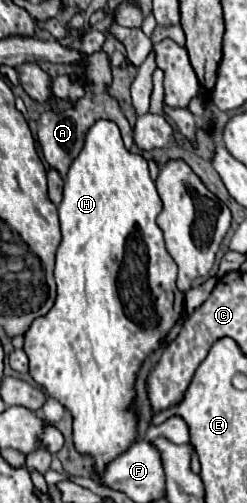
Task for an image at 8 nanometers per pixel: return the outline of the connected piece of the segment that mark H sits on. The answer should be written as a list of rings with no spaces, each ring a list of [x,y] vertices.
[[[97,120],[87,136],[85,136],[85,144],[83,150],[79,152],[79,156],[73,160],[73,164],[69,166],[67,178],[65,178],[65,188],[63,188],[63,200],[59,204],[59,222],[61,222],[61,234],[63,240],[59,244],[57,250],[57,262],[55,262],[55,280],[57,280],[57,300],[55,306],[51,308],[51,312],[43,318],[37,318],[31,328],[25,334],[25,354],[29,356],[29,374],[31,378],[41,384],[47,394],[55,400],[59,400],[73,416],[73,442],[75,448],[83,454],[91,454],[95,458],[95,470],[103,472],[105,464],[109,460],[113,460],[117,454],[125,452],[133,442],[135,442],[135,414],[131,410],[133,406],[133,382],[135,382],[135,374],[141,368],[143,360],[149,356],[149,352],[155,352],[159,348],[161,338],[171,330],[171,326],[179,320],[181,312],[183,312],[183,302],[185,296],[183,292],[177,288],[175,280],[177,280],[177,264],[173,262],[173,258],[169,256],[165,242],[163,242],[163,232],[157,226],[155,218],[161,212],[161,198],[155,190],[155,182],[149,176],[149,168],[147,168],[147,160],[139,154],[133,154],[125,148],[119,126],[113,120]]]

